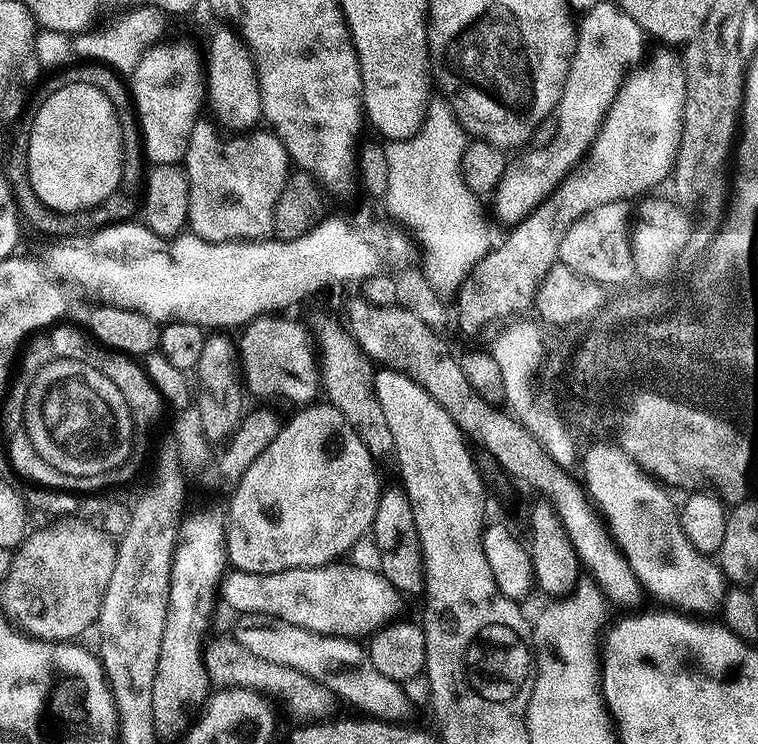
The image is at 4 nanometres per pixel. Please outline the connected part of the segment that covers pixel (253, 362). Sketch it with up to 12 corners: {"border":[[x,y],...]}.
{"border":[[284,314],[238,337],[243,387],[308,406],[322,392],[313,333]]}

